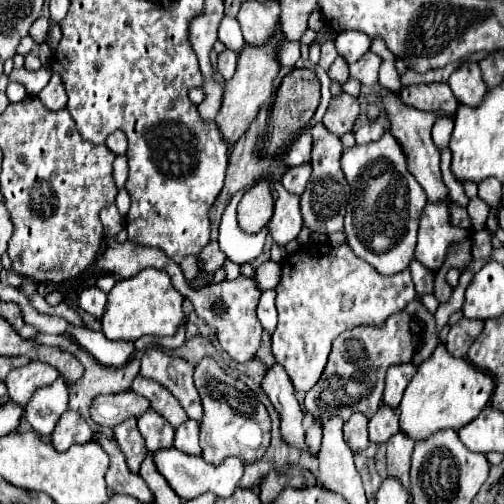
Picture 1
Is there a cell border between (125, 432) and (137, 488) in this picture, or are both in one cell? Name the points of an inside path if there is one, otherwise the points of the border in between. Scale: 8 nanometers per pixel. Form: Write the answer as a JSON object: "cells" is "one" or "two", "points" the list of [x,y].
{"cells":"two","points":[[112,435],[113,438],[116,438],[122,453],[125,455],[130,471],[139,474]]}

